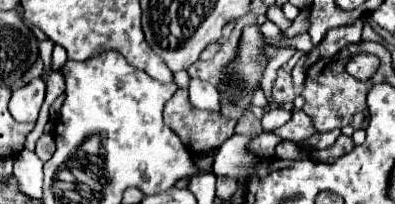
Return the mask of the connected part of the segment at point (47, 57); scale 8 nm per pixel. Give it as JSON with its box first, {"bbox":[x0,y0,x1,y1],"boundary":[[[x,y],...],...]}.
{"bbox":[40,38,54,77],"boundary":[[[48,38],[44,39],[44,41],[40,43],[40,57],[42,57],[44,63],[42,76],[44,77],[51,72],[50,63],[53,47],[54,43],[52,43],[52,41]]]}

